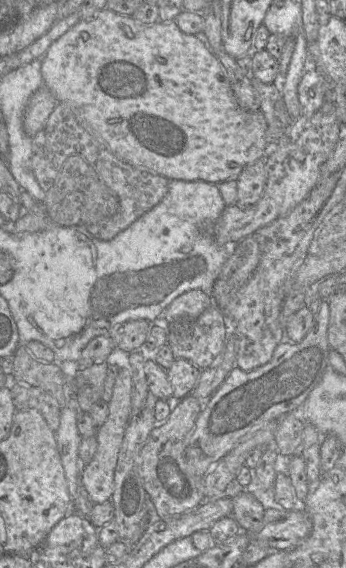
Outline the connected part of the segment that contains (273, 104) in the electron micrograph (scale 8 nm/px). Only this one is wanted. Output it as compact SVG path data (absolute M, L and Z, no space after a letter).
M251 78L251 83L258 95L260 111L266 120L267 144L277 145L292 123L282 94L273 83L265 84L256 78Z

